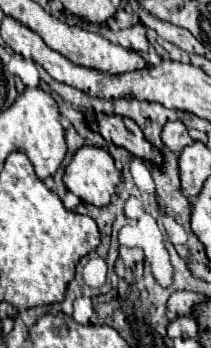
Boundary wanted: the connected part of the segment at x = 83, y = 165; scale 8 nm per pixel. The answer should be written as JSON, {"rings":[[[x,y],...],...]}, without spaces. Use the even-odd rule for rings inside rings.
{"rings":[[[84,145],[66,167],[64,183],[68,191],[76,193],[84,203],[102,207],[110,203],[120,183],[120,171],[106,149]]]}

